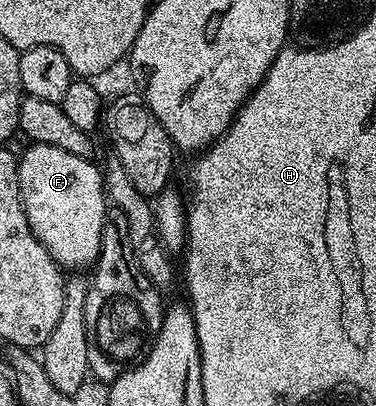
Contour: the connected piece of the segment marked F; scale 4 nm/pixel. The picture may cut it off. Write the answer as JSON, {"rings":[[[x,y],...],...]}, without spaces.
{"rings":[[[29,143],[26,148],[25,152],[20,152],[17,160],[17,176],[21,190],[21,204],[35,237],[62,269],[92,268],[97,262],[97,254],[101,251],[101,234],[107,210],[102,168],[98,164],[96,167],[92,163],[94,161],[92,158],[67,153],[67,149],[55,149],[55,145]]]}

